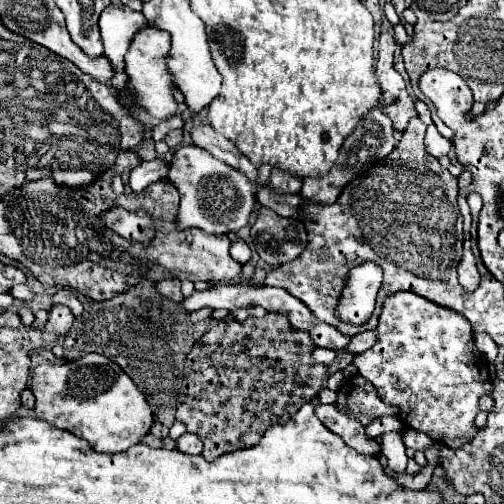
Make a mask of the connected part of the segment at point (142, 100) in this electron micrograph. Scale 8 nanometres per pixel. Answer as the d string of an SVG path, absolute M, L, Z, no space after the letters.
M143 27L139 33L135 33L129 45L129 51L125 55L125 73L129 75L129 83L137 93L137 103L145 107L159 121L165 121L177 115L177 101L173 97L177 87L173 83L171 71L167 69L167 59L171 51L169 37L171 35L167 31L161 31L157 27Z

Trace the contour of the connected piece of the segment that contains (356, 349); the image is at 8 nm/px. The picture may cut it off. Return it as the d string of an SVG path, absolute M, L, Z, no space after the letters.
M375 329L361 331L351 337L351 345L347 345L347 351L357 355L357 353L363 353L365 349L369 349L373 343L375 343Z

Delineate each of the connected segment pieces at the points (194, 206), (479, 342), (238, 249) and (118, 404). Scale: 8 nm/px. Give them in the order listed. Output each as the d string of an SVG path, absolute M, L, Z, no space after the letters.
M179 147L171 159L167 179L179 189L179 227L199 227L207 233L229 233L243 227L255 205L255 185L227 163L201 147Z
M475 333L475 345L487 357L487 361L493 361L497 357L497 345L491 341L491 337L487 337L487 333Z
M235 239L231 245L231 257L239 263L247 263L251 259L251 251L243 239Z
M87 353L81 359L65 361L65 363L37 365L33 369L33 377L31 377L31 391L37 399L37 403L35 403L37 419L43 419L57 429L71 431L73 435L77 435L81 439L87 439L95 451L121 453L121 451L141 443L141 439L153 427L153 411L151 411L147 397L143 397L139 387L119 365L115 365L111 359L107 359L105 355L99 355L99 353Z

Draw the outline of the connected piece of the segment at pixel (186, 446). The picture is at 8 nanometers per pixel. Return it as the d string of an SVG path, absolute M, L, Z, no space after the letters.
M185 433L177 439L177 449L179 451L185 451L185 453L191 453L191 455L199 455L203 445L201 445L201 439L193 433Z

